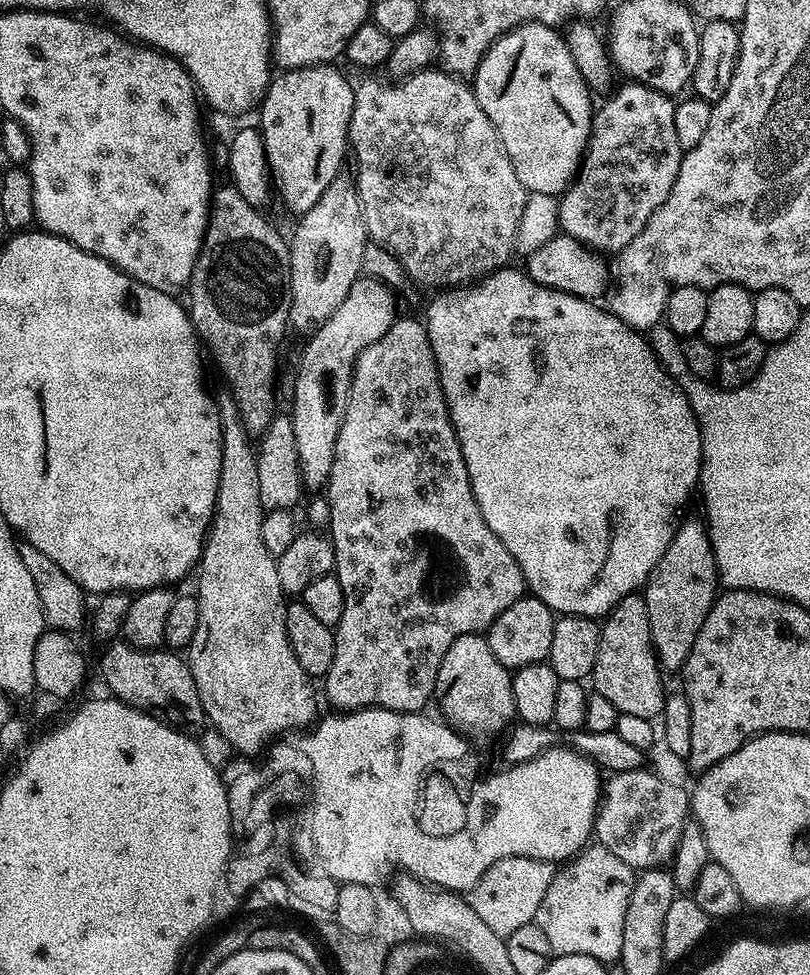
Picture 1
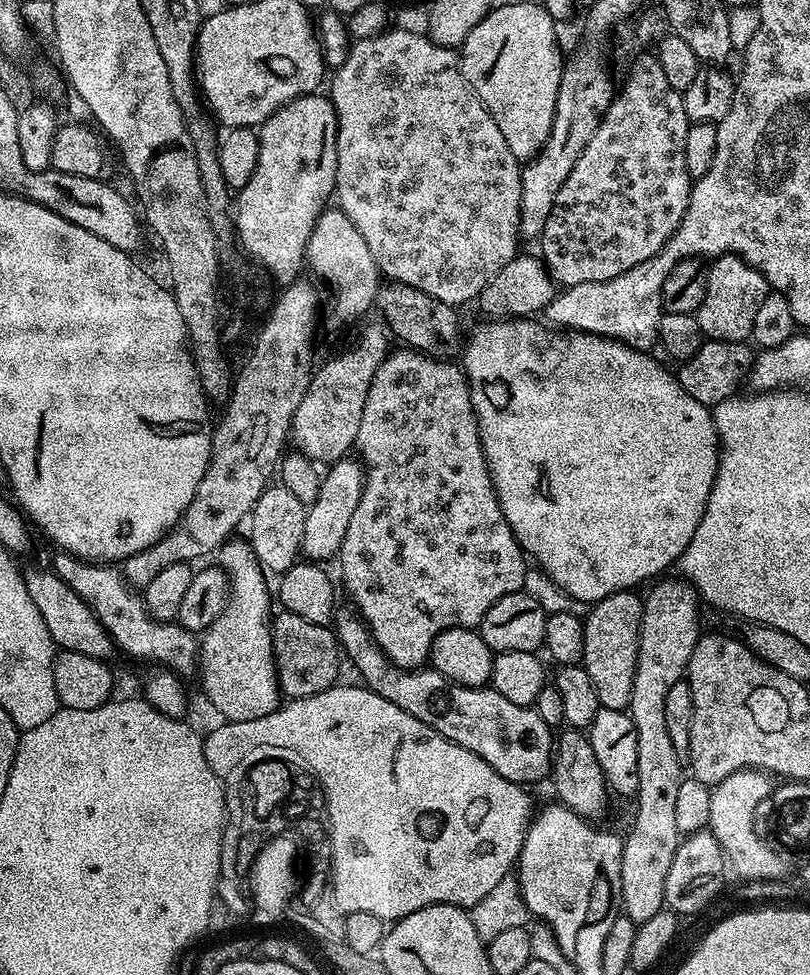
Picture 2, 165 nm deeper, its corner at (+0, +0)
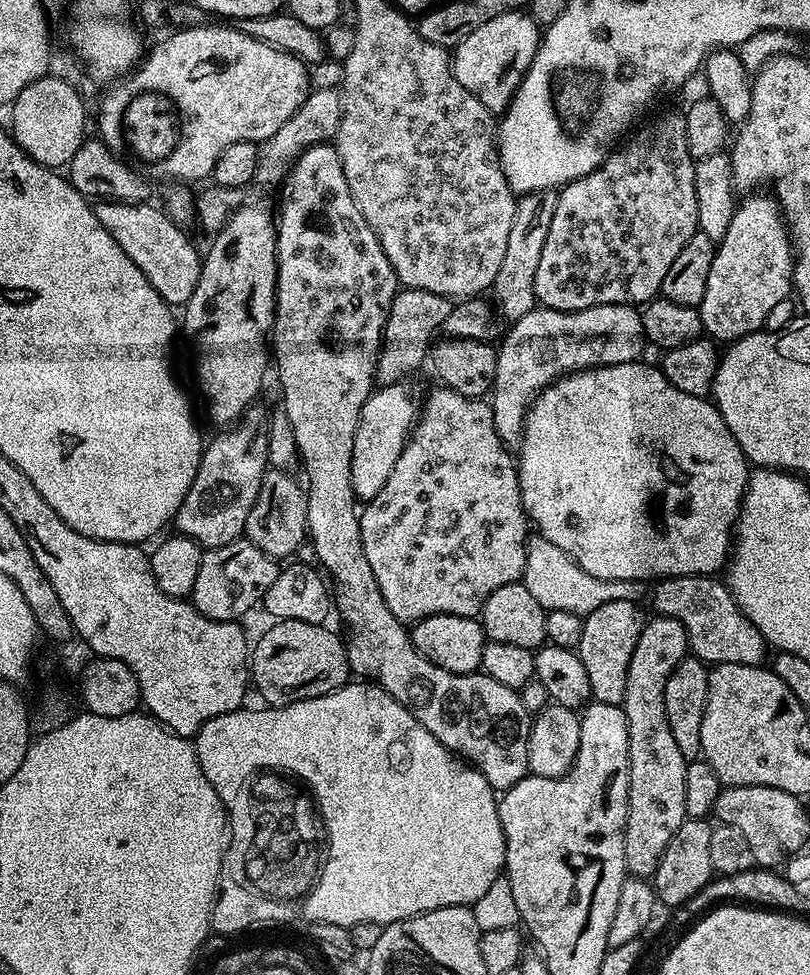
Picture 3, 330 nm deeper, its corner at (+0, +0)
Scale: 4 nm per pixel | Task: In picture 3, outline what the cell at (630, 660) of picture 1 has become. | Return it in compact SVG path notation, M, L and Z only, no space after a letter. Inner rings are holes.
M615 600L606 602L606 606L598 606L598 610L583 617L578 651L582 666L586 666L586 674L590 678L590 690L595 703L623 705L630 658L646 623L646 616L640 613L640 607L635 600Z

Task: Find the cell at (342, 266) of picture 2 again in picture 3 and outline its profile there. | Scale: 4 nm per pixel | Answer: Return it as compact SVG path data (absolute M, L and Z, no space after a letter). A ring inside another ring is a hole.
M331 143L316 144L311 148L306 148L296 157L294 163L285 177L280 194L280 216L275 217L276 221L276 318L270 329L270 344L274 349L274 372L280 375L280 392L284 395L284 404L282 410L286 418L290 418L290 426L294 426L294 438L300 451L299 459L302 461L302 468L308 471L308 480L306 479L306 491L308 493L308 536L310 543L317 552L317 561L319 567L326 573L330 581L330 592L334 597L334 608L338 613L340 611L340 620L344 623L344 628L348 631L346 635L346 647L348 649L348 666L357 677L363 678L368 682L375 682L381 688L386 690L399 704L406 706L442 746L446 746L450 751L455 752L461 760L469 763L476 768L490 782L490 786L502 794L510 786L514 786L524 776L529 775L528 771L528 735L532 725L530 713L526 706L522 706L522 698L517 689L510 686L502 686L502 682L494 682L494 678L484 675L483 671L477 670L467 672L466 674L454 674L450 670L442 670L442 666L434 666L418 650L412 647L412 637L409 629L394 614L390 614L390 606L386 606L386 598L382 598L382 590L378 590L378 578L374 578L374 570L370 570L370 562L366 558L366 550L362 546L362 534L360 533L360 513L358 501L352 483L350 482L350 458L354 454L354 434L358 430L358 422L362 414L362 406L368 401L369 396L374 391L376 378L376 359L380 356L382 341L384 339L384 327L386 318L390 314L390 306L394 302L398 291L398 281L374 230L362 218L362 210L354 202L350 194L350 186L346 186L346 174L342 174L342 162L338 158L335 147Z

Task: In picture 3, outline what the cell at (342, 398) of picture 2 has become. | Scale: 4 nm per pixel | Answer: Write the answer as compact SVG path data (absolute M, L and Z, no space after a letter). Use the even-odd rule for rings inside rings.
M401 287L397 291L386 318L380 356L376 359L376 378L381 385L403 381L423 360L425 363L435 332L443 329L453 303L453 297L430 294L430 290Z

